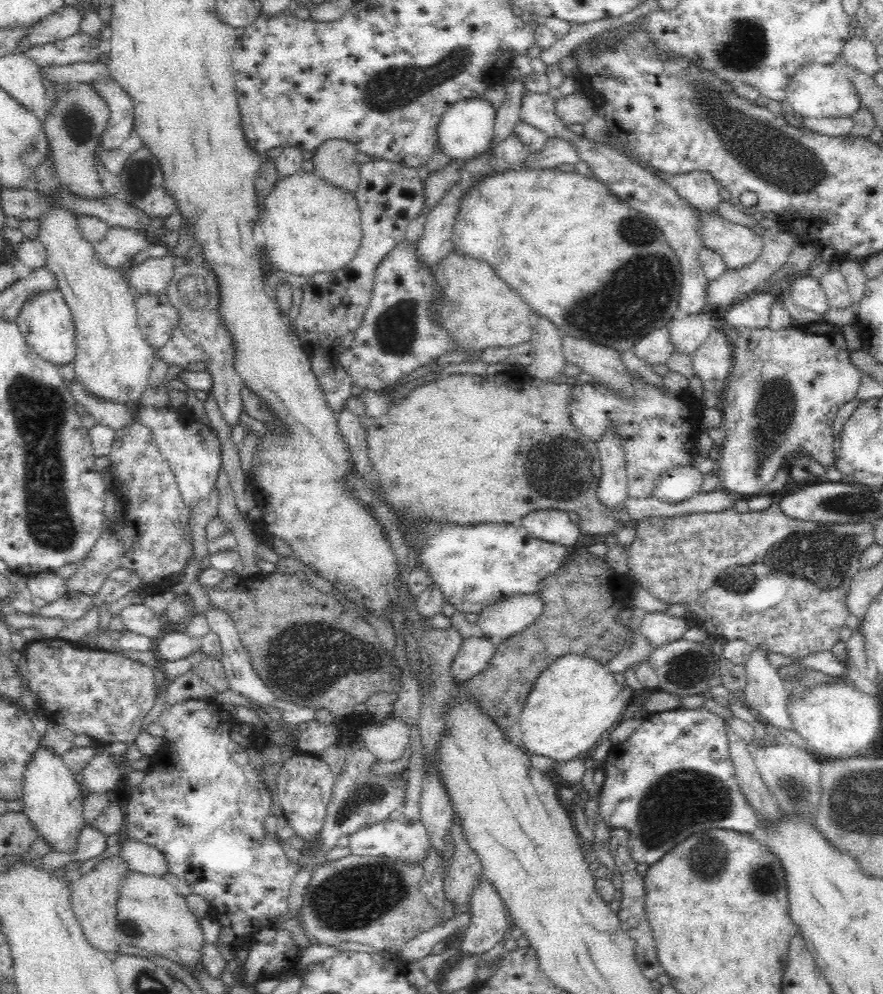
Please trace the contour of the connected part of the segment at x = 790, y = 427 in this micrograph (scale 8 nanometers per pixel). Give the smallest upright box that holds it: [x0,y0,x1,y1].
[716,320,863,499]

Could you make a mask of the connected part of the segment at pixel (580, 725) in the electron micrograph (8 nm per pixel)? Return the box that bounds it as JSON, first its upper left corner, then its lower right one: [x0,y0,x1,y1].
[517,655,630,762]

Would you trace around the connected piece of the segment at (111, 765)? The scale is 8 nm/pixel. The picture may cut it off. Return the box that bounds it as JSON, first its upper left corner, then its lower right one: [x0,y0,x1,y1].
[81,752,126,793]

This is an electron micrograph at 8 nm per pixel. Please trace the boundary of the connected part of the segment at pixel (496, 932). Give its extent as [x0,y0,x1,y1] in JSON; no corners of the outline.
[459,880,507,957]

